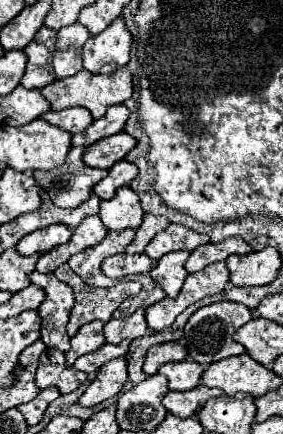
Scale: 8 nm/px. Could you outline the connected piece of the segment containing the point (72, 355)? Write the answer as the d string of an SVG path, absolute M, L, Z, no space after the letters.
M93 321L83 325L75 337L71 337L71 351L67 353L67 365L71 367L77 357L99 349L105 343L103 321Z

